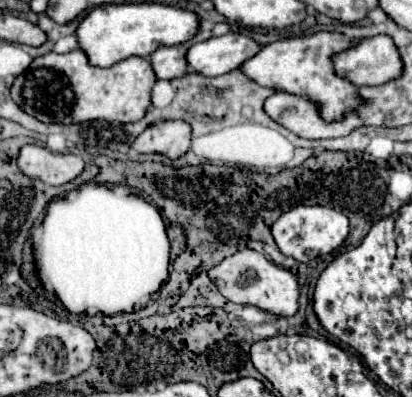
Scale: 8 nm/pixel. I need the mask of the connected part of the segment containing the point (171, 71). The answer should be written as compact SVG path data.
M163 46L159 50L155 50L155 54L151 54L149 62L153 64L153 70L157 74L159 80L173 80L173 78L181 78L189 72L189 64L187 64L187 56L185 52L181 52L175 46Z

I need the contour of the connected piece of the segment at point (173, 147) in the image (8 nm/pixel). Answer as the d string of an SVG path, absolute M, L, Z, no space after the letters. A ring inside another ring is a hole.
M171 120L171 122L157 122L145 132L141 132L135 142L133 150L137 152L157 152L167 158L179 158L183 156L191 146L191 128L183 120Z

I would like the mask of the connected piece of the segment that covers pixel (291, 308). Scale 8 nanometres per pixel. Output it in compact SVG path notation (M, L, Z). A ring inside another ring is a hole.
M241 250L229 258L225 258L221 264L209 270L209 276L213 284L219 288L219 292L237 304L251 304L265 312L271 312L275 316L293 316L299 310L299 282L297 278L281 268L275 266L269 258L255 250Z

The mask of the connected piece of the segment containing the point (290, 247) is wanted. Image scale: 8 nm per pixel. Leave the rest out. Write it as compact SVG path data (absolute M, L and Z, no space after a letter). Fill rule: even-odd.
M297 206L285 212L275 224L273 224L273 238L279 246L279 250L285 256L295 258L297 262L309 262L317 258L319 254L333 252L349 234L349 218L333 210L331 206Z

